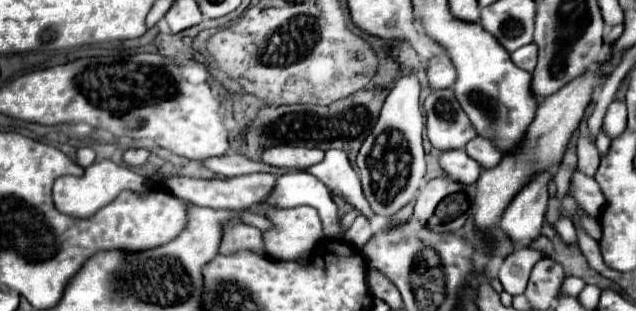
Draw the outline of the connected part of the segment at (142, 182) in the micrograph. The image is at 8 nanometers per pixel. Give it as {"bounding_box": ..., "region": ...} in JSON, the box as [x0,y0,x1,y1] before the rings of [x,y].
{"bounding_box":[54,161,150,219],"region":[[[98,161],[90,167],[86,167],[84,177],[60,177],[54,183],[54,205],[58,211],[76,217],[76,219],[90,219],[96,211],[106,207],[110,201],[116,199],[118,193],[122,191],[134,191],[134,193],[148,193],[150,191],[150,181],[136,175],[132,169],[116,165],[112,161]]]}

